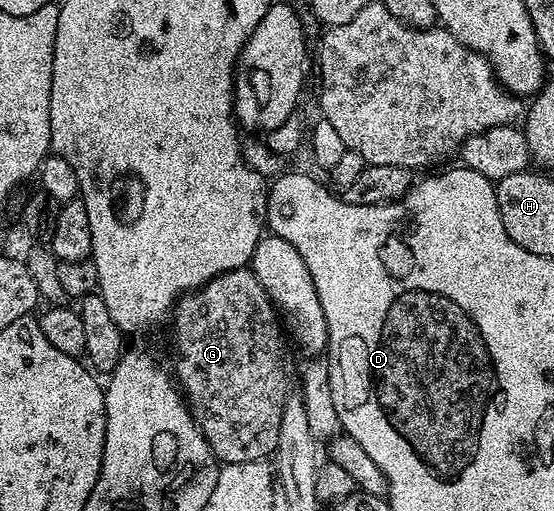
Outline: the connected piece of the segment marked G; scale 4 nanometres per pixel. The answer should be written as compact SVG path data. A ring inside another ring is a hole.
M240 267L208 279L196 291L190 291L176 300L171 312L172 323L173 351L177 360L171 371L193 420L199 425L216 459L226 464L272 456L279 441L282 409L291 388L289 363L285 360L287 335L277 308L269 300L263 285L259 285L259 277L255 277L249 267Z

